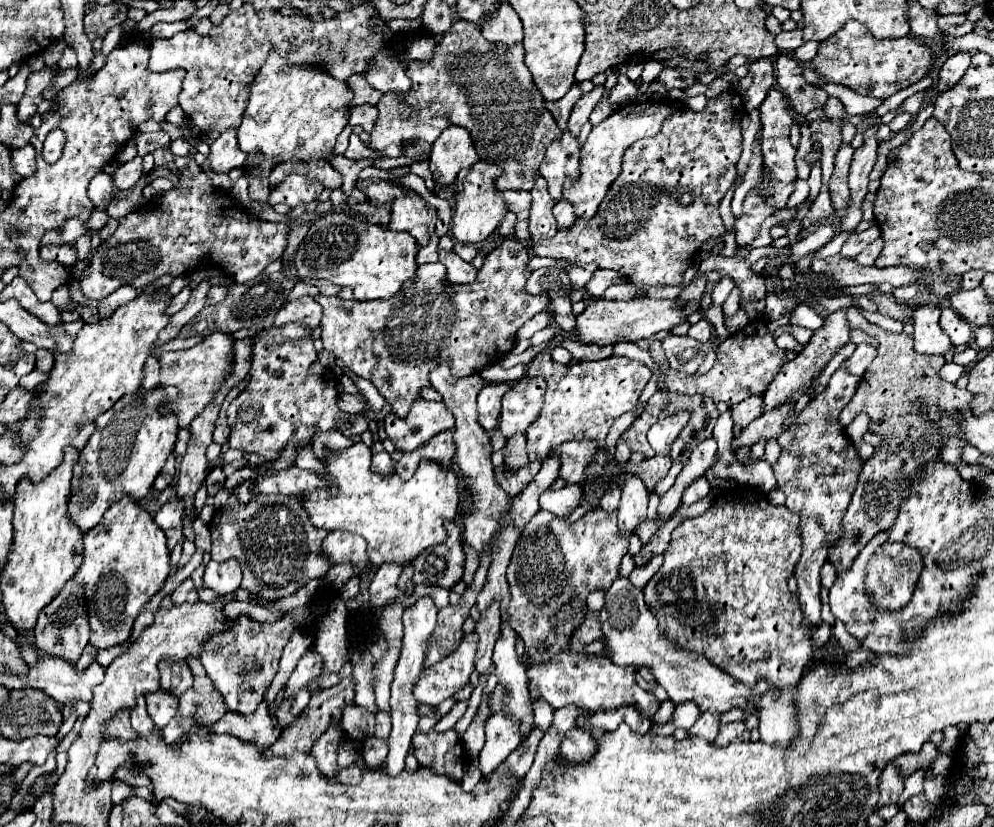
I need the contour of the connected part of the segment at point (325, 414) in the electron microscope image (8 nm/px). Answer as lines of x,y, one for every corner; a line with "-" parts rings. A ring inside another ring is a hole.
285,325
285,327
269,327
263,329
255,337
253,345
253,359
251,359
251,381
239,397
235,397
227,409
227,419
231,427
229,445
239,451
255,451
273,463
287,443
303,447
311,441
315,431
329,431
335,429
335,421
343,417
343,411
337,407
337,379
335,375
323,367
317,359
317,351
313,349
311,331
305,325

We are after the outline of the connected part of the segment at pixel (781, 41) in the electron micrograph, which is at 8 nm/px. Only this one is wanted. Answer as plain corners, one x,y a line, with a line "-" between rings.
795,29
795,31
781,31
777,37
775,37
775,45
781,49
781,51
793,51
797,47
801,47
805,43
803,39
803,29

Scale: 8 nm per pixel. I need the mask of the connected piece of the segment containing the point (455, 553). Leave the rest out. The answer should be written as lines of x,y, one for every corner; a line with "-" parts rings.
446,521
444,527
447,531
447,541
425,549
419,557
411,561
415,585
423,583
449,589
451,585
461,581
465,565
465,553
459,541
461,529
453,521

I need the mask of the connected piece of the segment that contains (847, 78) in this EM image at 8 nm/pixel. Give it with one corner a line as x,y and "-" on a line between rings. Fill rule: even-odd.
849,21
843,29
819,45
819,51
811,63
825,81
845,85
861,95
887,99
929,73
931,49
925,47
917,37
875,39
863,24

